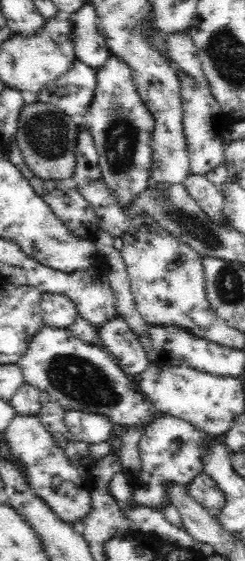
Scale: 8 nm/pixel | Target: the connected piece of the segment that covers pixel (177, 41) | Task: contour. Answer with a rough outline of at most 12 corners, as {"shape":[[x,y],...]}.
{"shape":[[189,32],[158,34],[169,59],[209,87]]}

